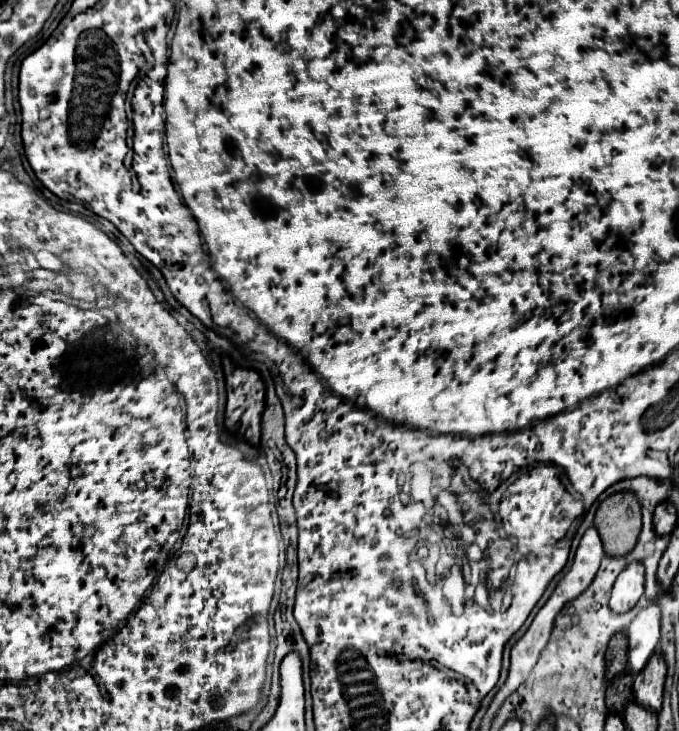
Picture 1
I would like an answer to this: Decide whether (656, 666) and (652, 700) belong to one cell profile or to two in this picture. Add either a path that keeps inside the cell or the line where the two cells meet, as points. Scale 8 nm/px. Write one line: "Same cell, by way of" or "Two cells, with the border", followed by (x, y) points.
Same cell, by way of (654, 683)

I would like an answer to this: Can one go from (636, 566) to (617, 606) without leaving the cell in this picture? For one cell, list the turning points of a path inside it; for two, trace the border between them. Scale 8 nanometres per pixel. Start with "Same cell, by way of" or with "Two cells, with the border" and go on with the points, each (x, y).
Same cell, by way of (624, 586)

